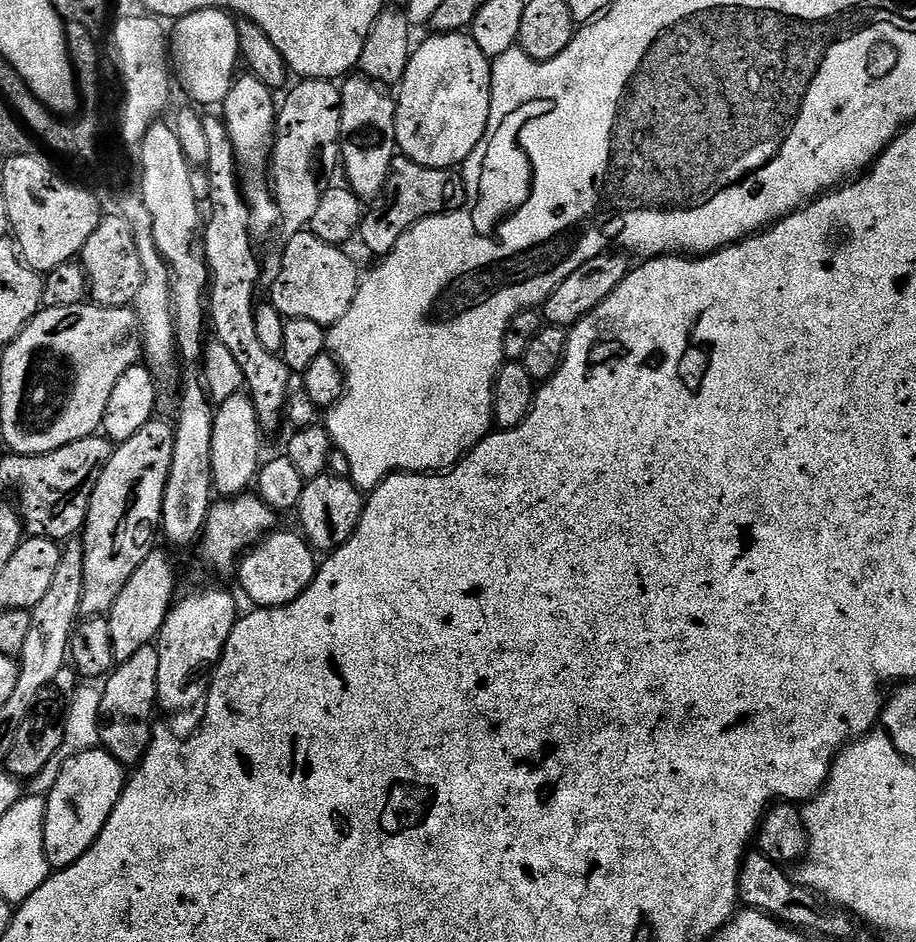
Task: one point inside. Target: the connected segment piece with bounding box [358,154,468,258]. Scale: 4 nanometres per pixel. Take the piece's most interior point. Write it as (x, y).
(412, 193)

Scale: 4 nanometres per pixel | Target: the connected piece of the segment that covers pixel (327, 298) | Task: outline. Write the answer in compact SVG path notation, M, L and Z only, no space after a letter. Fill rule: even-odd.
M310 230L287 237L286 243L288 245L278 261L278 278L270 285L271 305L288 320L309 320L325 326L338 323L354 302L356 292L360 289L362 272L356 269L355 262L344 253L343 247L322 242L322 238L318 238Z

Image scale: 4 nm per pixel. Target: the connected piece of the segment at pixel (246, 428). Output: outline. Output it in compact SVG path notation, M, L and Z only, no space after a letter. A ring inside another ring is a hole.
M237 394L219 401L212 417L212 486L221 497L235 498L247 493L253 487L256 473L260 470L260 439L262 433L258 414L254 414L252 398L247 394Z

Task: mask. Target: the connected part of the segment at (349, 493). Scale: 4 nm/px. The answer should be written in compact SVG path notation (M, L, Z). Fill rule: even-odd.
M325 474L307 481L302 490L300 505L294 510L295 515L300 515L299 531L320 554L331 554L341 548L356 533L356 527L364 513L365 493L347 475L332 475Z

